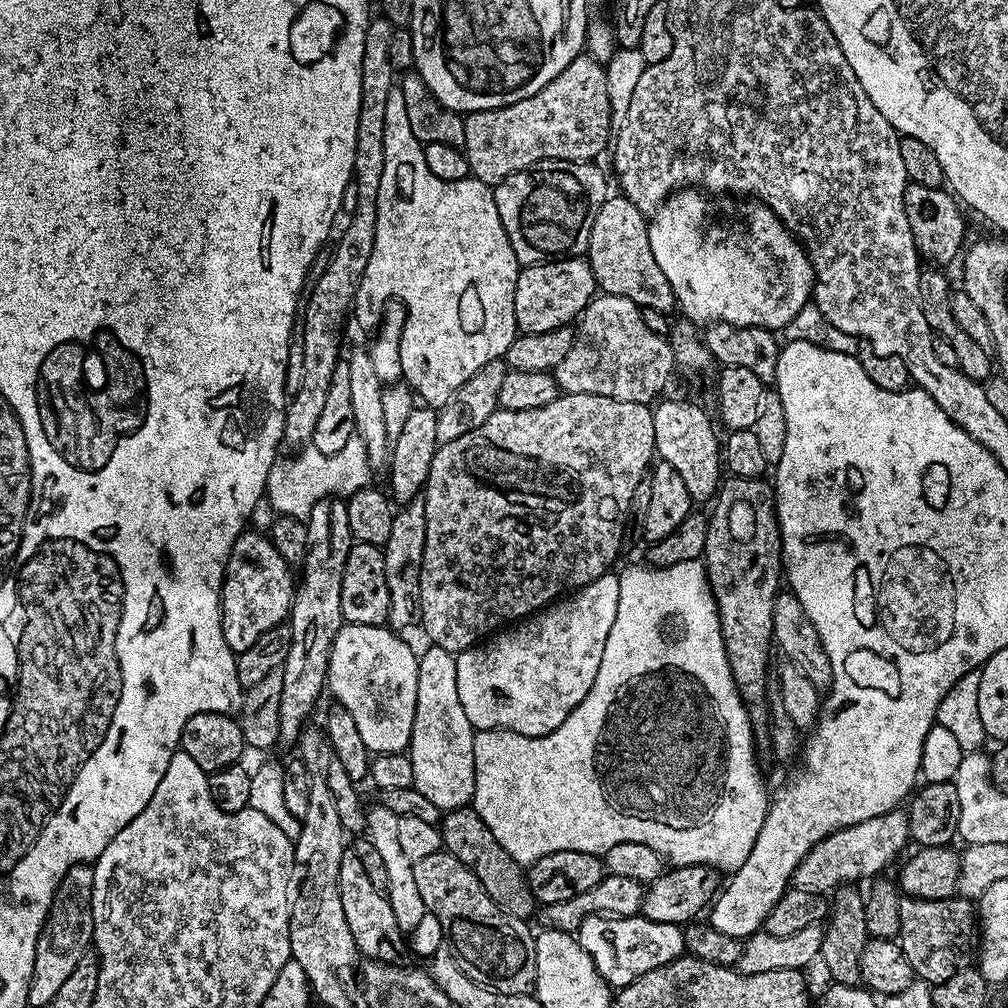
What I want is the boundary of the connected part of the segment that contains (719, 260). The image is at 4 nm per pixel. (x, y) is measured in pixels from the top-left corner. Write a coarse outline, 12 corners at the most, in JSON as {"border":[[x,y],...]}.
{"border":[[673,192],[650,251],[697,326],[783,330],[814,296],[765,204]]}

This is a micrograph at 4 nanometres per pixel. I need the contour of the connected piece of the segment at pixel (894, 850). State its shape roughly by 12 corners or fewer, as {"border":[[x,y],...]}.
{"border":[[907,811],[830,834],[791,887],[828,894],[879,877],[909,844]]}

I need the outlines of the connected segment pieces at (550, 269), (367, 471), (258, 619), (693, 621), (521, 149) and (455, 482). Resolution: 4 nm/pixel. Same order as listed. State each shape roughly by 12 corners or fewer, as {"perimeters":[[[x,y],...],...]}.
{"perimeters":[[[584,256],[521,267],[521,333],[571,325],[597,295]],[[359,438],[338,454],[305,446],[272,465],[276,514],[307,521],[326,496],[373,483]],[[240,533],[220,625],[245,652],[289,619],[292,572],[267,535]],[[700,560],[619,573],[590,694],[474,738],[527,866],[737,872],[770,792]],[[576,56],[538,94],[467,113],[489,186],[595,161],[614,132],[605,65]],[[566,392],[441,444],[420,619],[459,654],[594,582],[652,408]]]}

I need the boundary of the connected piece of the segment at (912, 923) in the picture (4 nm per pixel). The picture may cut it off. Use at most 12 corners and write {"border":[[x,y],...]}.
{"border":[[968,898],[901,899],[898,943],[935,986],[969,965]]}

